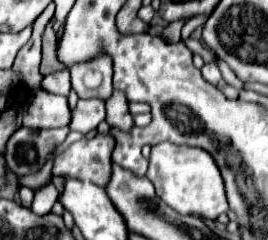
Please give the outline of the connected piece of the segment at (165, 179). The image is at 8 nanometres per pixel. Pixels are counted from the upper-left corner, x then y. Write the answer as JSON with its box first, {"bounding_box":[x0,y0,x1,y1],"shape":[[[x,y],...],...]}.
{"bounding_box":[146,146,230,220],"shape":[[[154,146],[154,150],[156,152],[150,154],[150,166],[146,176],[154,184],[156,196],[160,200],[164,200],[178,214],[194,214],[210,220],[216,220],[222,212],[230,214],[222,176],[208,152],[200,148],[192,148],[192,152],[174,152],[166,146]]]}

